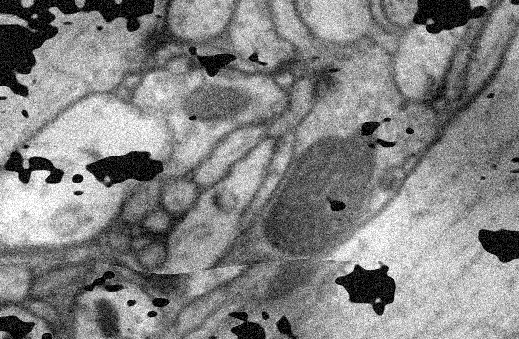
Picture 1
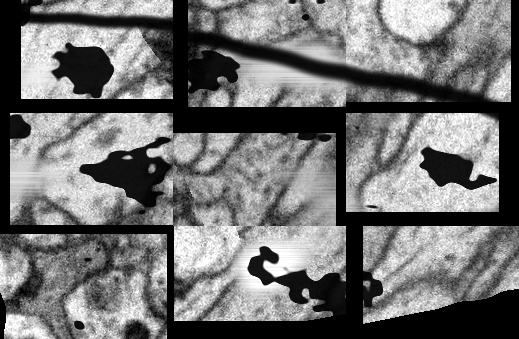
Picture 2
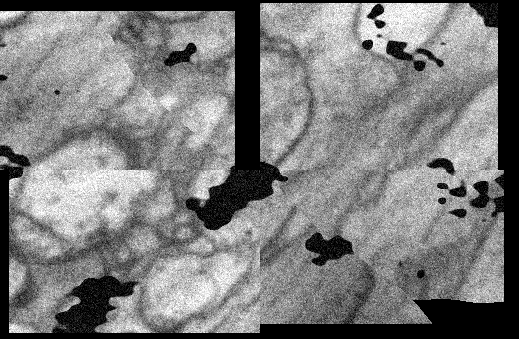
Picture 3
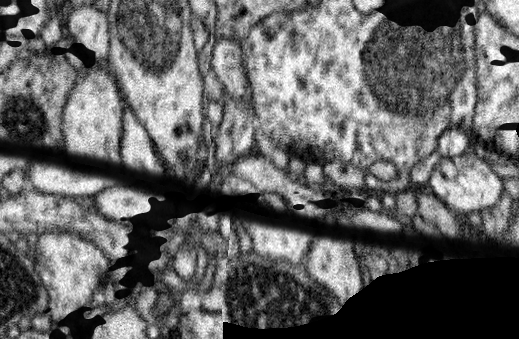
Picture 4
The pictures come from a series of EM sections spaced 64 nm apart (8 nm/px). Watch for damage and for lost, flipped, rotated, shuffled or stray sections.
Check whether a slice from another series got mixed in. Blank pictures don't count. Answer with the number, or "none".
4

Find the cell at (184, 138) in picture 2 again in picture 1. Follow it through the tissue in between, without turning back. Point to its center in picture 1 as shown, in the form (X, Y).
(178, 197)

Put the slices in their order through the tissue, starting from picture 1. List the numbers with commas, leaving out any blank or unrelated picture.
1, 2, 3

